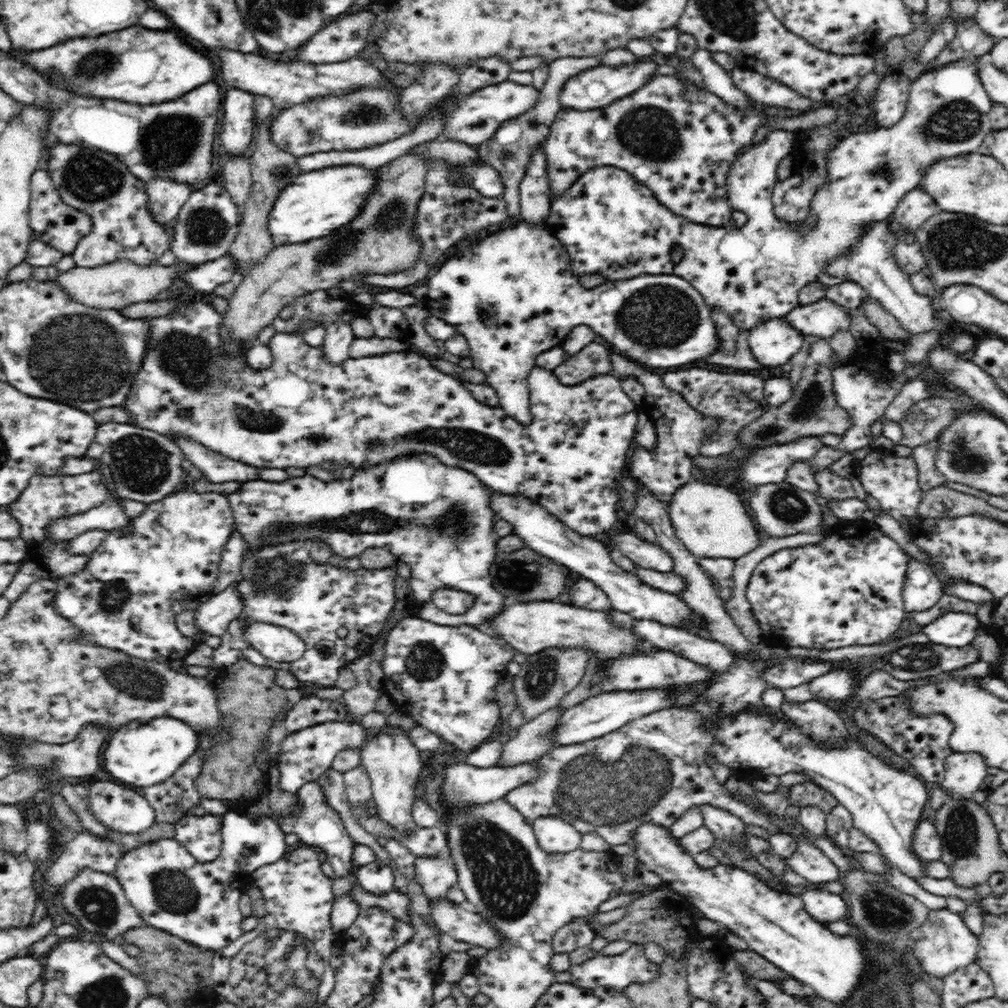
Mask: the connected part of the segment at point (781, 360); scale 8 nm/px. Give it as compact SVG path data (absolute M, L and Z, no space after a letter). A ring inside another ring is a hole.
M783 317L756 324L749 331L752 356L764 366L782 366L804 346L804 334L792 328Z

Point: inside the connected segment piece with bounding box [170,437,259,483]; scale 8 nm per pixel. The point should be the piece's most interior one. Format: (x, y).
(218, 469)

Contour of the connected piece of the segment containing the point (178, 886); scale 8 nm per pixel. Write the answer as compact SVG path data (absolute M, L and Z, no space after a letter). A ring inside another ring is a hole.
M228 810L221 815L221 819L220 831L223 838L221 853L212 862L198 862L186 847L173 837L145 843L123 853L113 872L124 889L126 899L130 900L130 904L146 925L212 952L224 949L230 942L234 942L238 936L244 934L241 928L243 917L239 910L239 901L245 890L254 885L252 872L260 866L280 860L291 849L284 841L285 832L269 815L258 817L246 811Z

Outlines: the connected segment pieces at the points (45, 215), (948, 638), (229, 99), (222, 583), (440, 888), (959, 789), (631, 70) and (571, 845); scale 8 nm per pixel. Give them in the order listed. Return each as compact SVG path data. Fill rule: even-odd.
M40 167L31 174L31 200L29 204L29 225L32 234L44 243L56 247L64 255L70 255L75 249L80 237L87 235L92 230L92 219L88 215L68 206L57 193L50 175L45 168Z
M947 612L918 630L934 644L951 647L970 645L983 625L977 615L965 612Z
M230 87L223 94L221 146L224 146L228 156L251 155L256 133L254 93Z
M236 528L232 530L230 540L226 542L222 554L222 561L220 562L220 572L214 584L214 594L221 593L226 587L232 583L240 582L242 575L240 570L243 564L243 554L247 548L247 544L240 536Z
M416 856L414 878L422 886L429 903L447 899L447 892L458 882L454 865L446 856Z
M952 751L946 757L943 767L945 768L945 776L938 786L950 791L950 797L964 799L972 799L972 794L979 788L984 778L986 778L989 769L988 763L986 763L986 759L984 759L984 755L978 752L968 751Z
M649 60L638 61L638 64L628 64L628 66L602 66L598 65L596 68L588 68L576 76L572 76L570 80L564 84L560 91L561 108L574 110L594 110L610 106L612 102L620 100L626 96L630 96L632 92L642 89L652 78L656 76L659 65Z
M542 816L531 822L540 848L548 854L566 854L580 849L583 833L559 817Z

